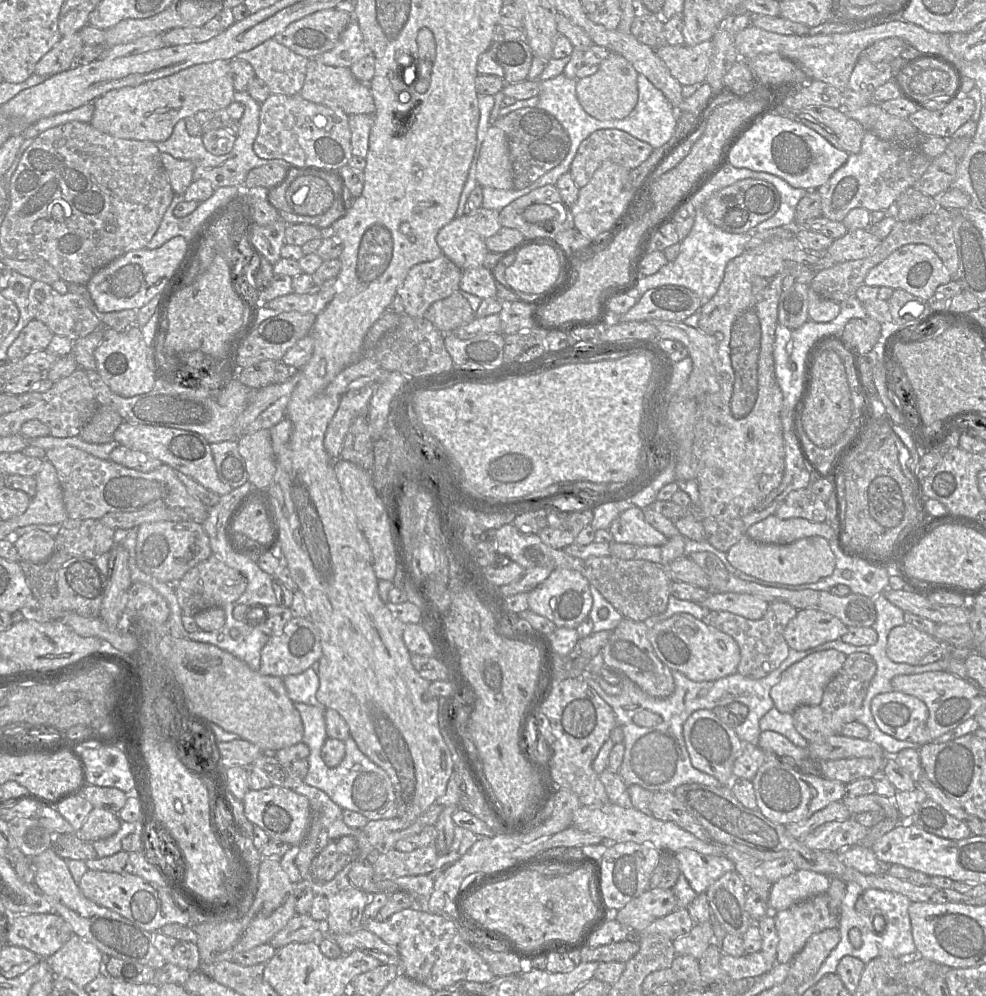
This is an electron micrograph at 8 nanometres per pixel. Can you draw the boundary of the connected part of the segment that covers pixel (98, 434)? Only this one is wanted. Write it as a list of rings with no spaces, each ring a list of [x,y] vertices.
[[[100,405],[78,436],[91,444],[109,443],[113,440],[114,432],[123,421],[115,409],[108,405]]]

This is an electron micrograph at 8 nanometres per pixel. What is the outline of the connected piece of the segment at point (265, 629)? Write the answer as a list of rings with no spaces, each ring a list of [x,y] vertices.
[[[251,605],[248,606],[248,610],[244,614],[243,621],[251,627],[254,627],[266,635],[274,636],[279,635],[286,623],[292,618],[292,613],[289,608],[283,606],[268,606],[263,605]]]

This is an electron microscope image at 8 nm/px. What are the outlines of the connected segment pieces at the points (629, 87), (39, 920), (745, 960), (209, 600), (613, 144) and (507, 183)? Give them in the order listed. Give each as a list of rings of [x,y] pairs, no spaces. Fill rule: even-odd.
[[[610,52],[596,73],[576,81],[577,98],[585,112],[597,120],[623,119],[637,104],[637,77],[636,70],[622,55]]]
[[[56,913],[12,916],[8,944],[26,948],[46,960],[73,935],[71,926]]]
[[[761,952],[745,954],[741,957],[733,957],[722,953],[720,965],[733,980],[760,978],[774,966],[765,960]]]
[[[216,555],[198,563],[174,584],[178,604],[184,615],[195,616],[197,613],[213,607],[225,607],[236,601],[247,588],[247,578],[238,570],[230,568]]]
[[[602,129],[590,134],[579,145],[574,160],[571,163],[569,172],[578,188],[588,184],[594,172],[604,161],[612,161],[629,170],[637,168],[653,152],[654,148],[632,135],[617,129]]]
[[[495,125],[487,130],[477,162],[478,185],[500,190],[514,189],[513,167],[505,133]]]

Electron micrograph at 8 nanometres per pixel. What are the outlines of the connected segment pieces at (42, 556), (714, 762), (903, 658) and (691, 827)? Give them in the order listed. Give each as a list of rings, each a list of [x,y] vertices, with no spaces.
[[[39,529],[13,536],[13,545],[21,560],[34,564],[45,562],[56,551],[55,538]]]
[[[699,709],[685,721],[683,736],[693,767],[715,777],[722,786],[729,786],[733,780],[733,764],[744,745],[734,729],[722,722],[712,710]]]
[[[905,623],[890,631],[886,653],[895,663],[922,666],[947,656],[947,647],[944,642]]]
[[[653,792],[651,814],[659,820],[675,823],[679,828],[705,842],[712,843],[709,834],[686,810],[673,792]]]

